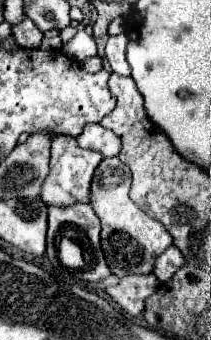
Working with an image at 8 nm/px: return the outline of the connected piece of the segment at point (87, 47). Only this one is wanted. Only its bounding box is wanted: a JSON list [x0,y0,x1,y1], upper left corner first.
[61,29,97,63]

